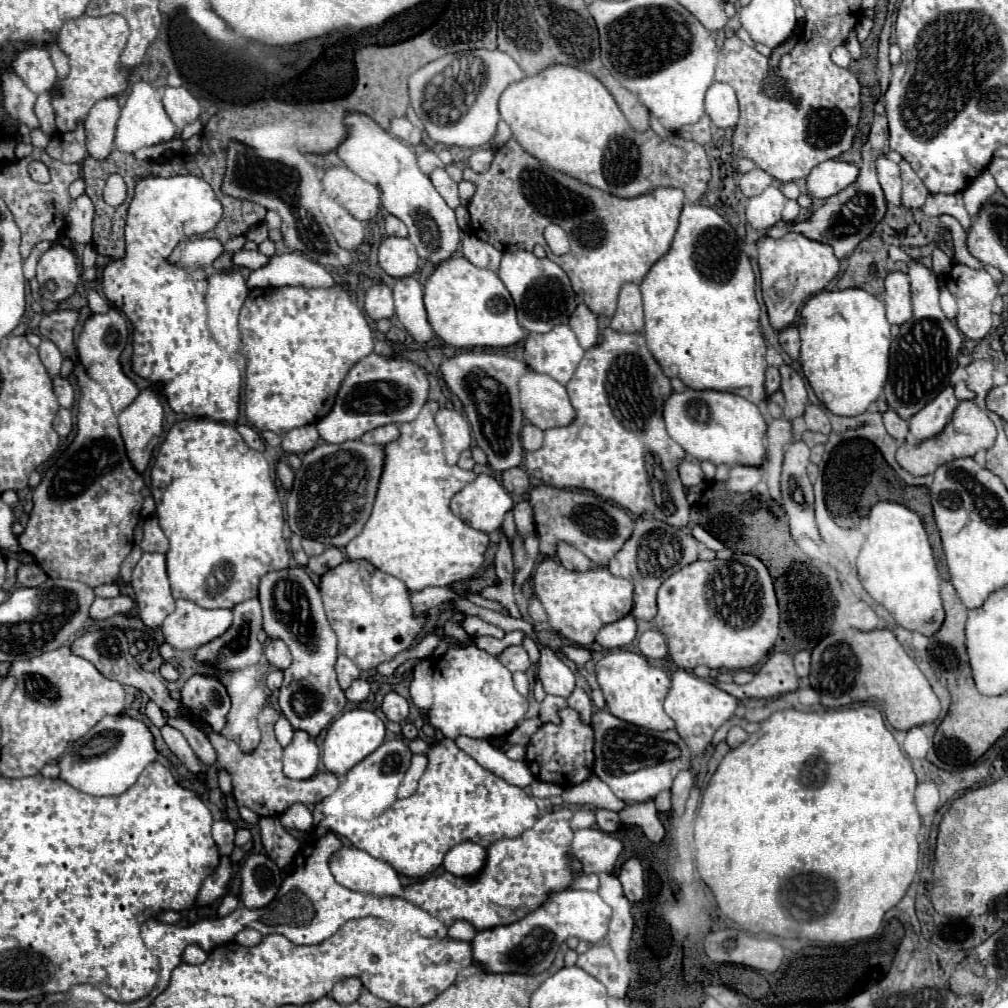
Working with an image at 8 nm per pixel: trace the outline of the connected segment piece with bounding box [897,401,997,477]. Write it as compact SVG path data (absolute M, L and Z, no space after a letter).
M961 401L961 405L953 413L953 421L949 421L945 431L941 431L937 437L931 437L929 441L921 441L915 445L903 443L897 449L897 461L907 473L911 473L915 477L929 475L929 473L935 473L935 469L939 465L945 465L953 459L973 457L981 449L991 449L995 443L995 437L997 437L997 429L995 429L993 421L987 417L987 413L981 411L973 401Z

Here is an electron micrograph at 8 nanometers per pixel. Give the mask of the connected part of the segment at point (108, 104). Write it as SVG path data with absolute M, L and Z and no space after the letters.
M105 97L99 99L87 119L85 119L85 133L87 133L87 151L91 157L105 159L113 149L115 127L119 119L119 97Z

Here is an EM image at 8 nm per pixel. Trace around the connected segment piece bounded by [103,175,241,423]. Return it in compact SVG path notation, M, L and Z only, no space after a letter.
M177 175L177 177L145 177L137 183L135 187L135 195L129 203L129 213L127 213L127 227L125 227L125 235L127 235L127 257L123 259L117 259L117 261L111 261L105 269L103 269L103 291L105 291L105 297L109 301L113 301L127 317L129 321L133 323L133 371L149 381L165 381L165 397L171 405L171 409L175 413L185 413L189 417L209 417L213 421L221 421L221 423L235 423L237 417L239 417L239 391L241 391L241 373L239 373L239 367L237 367L237 361L233 357L229 357L229 353L225 353L211 337L209 329L207 329L207 309L205 309L205 295L207 293L199 293L197 287L195 287L195 281L191 279L191 275L181 269L178 262L175 265L169 265L167 263L167 257L171 255L171 251L177 247L179 241L187 239L187 237L193 237L193 235L201 235L201 233L207 233L211 231L219 219L223 215L223 209L221 209L221 203L217 201L211 185L207 181L203 181L201 177L195 177L195 175Z

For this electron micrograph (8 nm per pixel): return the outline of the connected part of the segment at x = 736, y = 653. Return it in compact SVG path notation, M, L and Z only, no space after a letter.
M733 555L727 561L713 559L713 561L695 561L691 565L685 565L683 569L679 569L677 573L673 573L661 585L659 595L657 595L657 605L659 605L659 611L657 611L657 617L655 617L653 625L667 637L671 661L679 669L685 669L685 671L693 671L697 665L707 665L709 669L731 669L731 671L735 671L735 669L749 669L749 667L757 665L769 653L769 649L773 647L773 643L775 643L775 639L779 635L779 609L777 609L777 597L775 597L775 591L773 591L773 581L769 577L767 567L755 555Z

